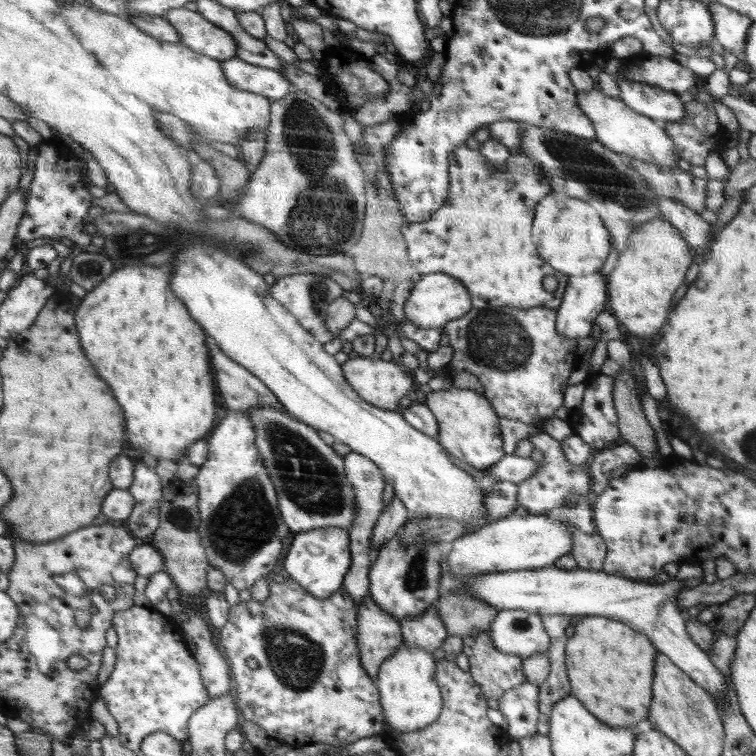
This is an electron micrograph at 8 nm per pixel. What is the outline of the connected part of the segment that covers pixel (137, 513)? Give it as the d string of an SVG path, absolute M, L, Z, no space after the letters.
M134 456L136 472L133 474L133 484L127 488L137 499L137 504L133 513L121 524L134 538L146 540L159 528L160 500L163 498L155 469L139 463L139 456Z

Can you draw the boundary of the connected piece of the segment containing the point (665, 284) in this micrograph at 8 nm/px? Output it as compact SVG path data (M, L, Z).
M657 218L639 225L634 234L630 234L626 247L609 274L610 312L633 337L652 337L665 324L672 296L692 264L690 244L678 228Z

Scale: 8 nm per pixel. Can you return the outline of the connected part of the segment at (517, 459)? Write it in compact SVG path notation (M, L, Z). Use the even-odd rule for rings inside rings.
M515 453L505 455L497 464L480 468L481 473L492 475L497 481L512 481L518 484L535 475L543 461L534 461L530 457L518 456Z

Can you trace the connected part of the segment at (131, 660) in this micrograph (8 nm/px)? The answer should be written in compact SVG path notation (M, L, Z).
M134 606L129 610L122 611L114 617L114 630L118 635L118 644L116 644L115 649L116 664L106 682L102 684L102 700L104 700L106 708L108 708L108 711L110 711L110 714L118 724L120 732L118 738L126 747L129 747L130 750L135 752L140 751L141 742L144 741L146 737L152 733L158 733L159 731L171 734L174 738L178 738L179 741L186 743L186 738L189 736L188 725L190 718L210 699L208 688L205 686L204 680L200 680L200 674L198 674L198 665L200 664L196 664L197 660L192 658L192 654L190 654L190 650L188 650L188 646L186 646L186 642L184 642L184 634L182 634L183 628L176 626L176 624L172 622L172 617L173 616L164 616L164 614L156 611L154 607L147 608L140 606Z

